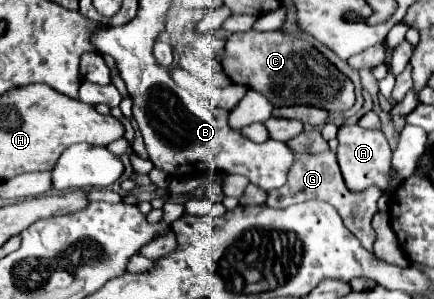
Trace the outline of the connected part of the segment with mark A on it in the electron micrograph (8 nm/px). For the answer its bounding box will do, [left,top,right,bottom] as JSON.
[338,124,392,194]

